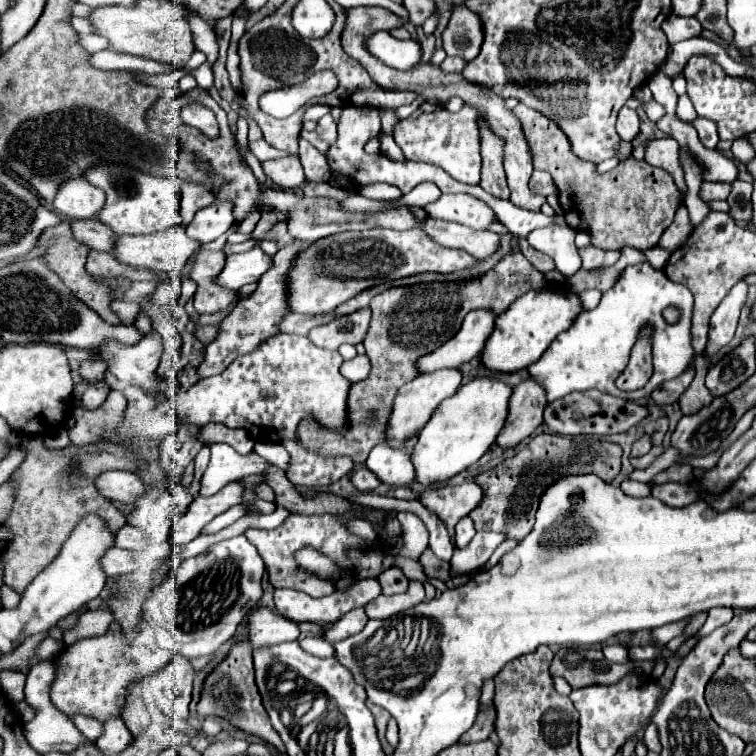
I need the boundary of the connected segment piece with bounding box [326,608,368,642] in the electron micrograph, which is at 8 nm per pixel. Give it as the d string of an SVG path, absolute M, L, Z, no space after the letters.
M356 608L356 610L352 610L352 612L344 614L338 622L334 622L332 630L326 632L326 638L332 640L332 642L344 640L346 636L360 632L360 628L364 628L366 622L368 622L368 616L366 616L364 608Z

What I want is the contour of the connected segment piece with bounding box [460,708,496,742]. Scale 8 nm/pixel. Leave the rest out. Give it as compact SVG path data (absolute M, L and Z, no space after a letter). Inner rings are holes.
M494 708L480 710L480 712L478 712L478 720L476 720L474 726L460 738L460 742L480 742L480 740L486 740L486 738L490 736L490 732L494 730L494 720L496 720Z

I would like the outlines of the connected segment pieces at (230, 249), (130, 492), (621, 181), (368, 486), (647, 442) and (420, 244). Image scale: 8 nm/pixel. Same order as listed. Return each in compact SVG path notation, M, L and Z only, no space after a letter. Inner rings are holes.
M249 239L239 244L225 244L225 255L248 251L256 246L257 242L254 239Z
M126 470L102 472L96 478L96 488L104 498L118 502L134 502L136 498L146 494L144 482L134 472Z
M524 104L516 106L512 112L522 122L534 154L534 168L546 170L552 176L558 188L560 206L564 208L564 220L570 228L588 232L592 244L602 250L618 250L622 246L648 250L658 244L662 232L672 224L680 204L678 186L668 172L632 156L610 172L598 172L596 164L574 156L568 136L564 136L552 120Z
M364 466L364 468L360 468L360 470L356 470L356 472L352 474L352 484L354 484L360 492L372 492L372 490L376 490L382 482L376 480L376 476Z
M644 434L634 442L632 456L644 456L650 452L650 448L652 448L652 438L650 438L650 434Z
M372 228L372 230L364 230L364 232L342 232L338 236L328 236L328 238L314 242L312 248L308 248L296 260L296 264L290 272L289 312L290 314L326 314L326 312L336 310L340 304L348 302L350 298L354 298L356 294L372 288L372 286L408 278L408 276L422 274L422 272L450 274L450 272L458 272L464 268L472 268L478 262L480 262L478 258L470 256L464 250L444 248L444 246L436 244L430 236L426 236L426 232L422 228L412 228L412 230L404 230L404 232L388 230L388 228Z

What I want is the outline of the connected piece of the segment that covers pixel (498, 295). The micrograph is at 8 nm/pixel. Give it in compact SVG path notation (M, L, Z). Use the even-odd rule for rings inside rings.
M512 240L514 254L506 256L492 268L484 278L476 282L462 284L420 284L410 288L390 288L372 298L372 322L370 330L364 338L366 354L372 362L370 376L358 384L352 384L348 392L348 432L332 432L328 428L320 428L312 416L306 416L296 430L300 444L308 448L308 452L316 452L320 456L350 456L356 466L364 466L370 450L386 440L386 422L392 414L392 398L396 398L396 390L400 384L418 376L416 362L418 358L434 352L444 342L448 342L462 326L464 316L476 308L488 308L496 314L504 312L512 300L520 298L528 290L542 290L546 286L546 278L538 272L518 250L518 244ZM376 410L376 420L368 420L368 412Z

